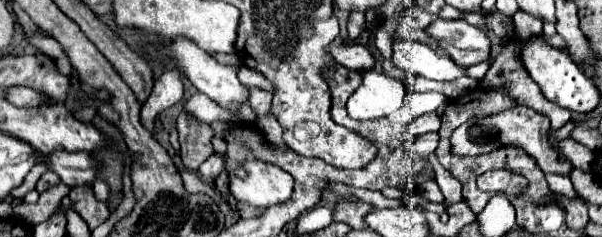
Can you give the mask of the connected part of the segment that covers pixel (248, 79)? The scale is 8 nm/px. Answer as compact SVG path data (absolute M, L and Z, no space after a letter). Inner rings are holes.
M242 67L242 69L238 71L238 79L240 79L244 85L260 87L260 89L264 89L264 91L272 91L272 89L274 89L274 85L272 85L264 75L260 75L258 71L248 69L248 67Z

